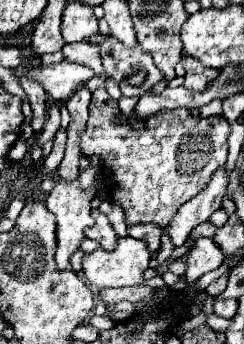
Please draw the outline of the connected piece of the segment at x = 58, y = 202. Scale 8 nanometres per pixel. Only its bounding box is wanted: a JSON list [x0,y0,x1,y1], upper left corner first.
[46,181,94,269]

